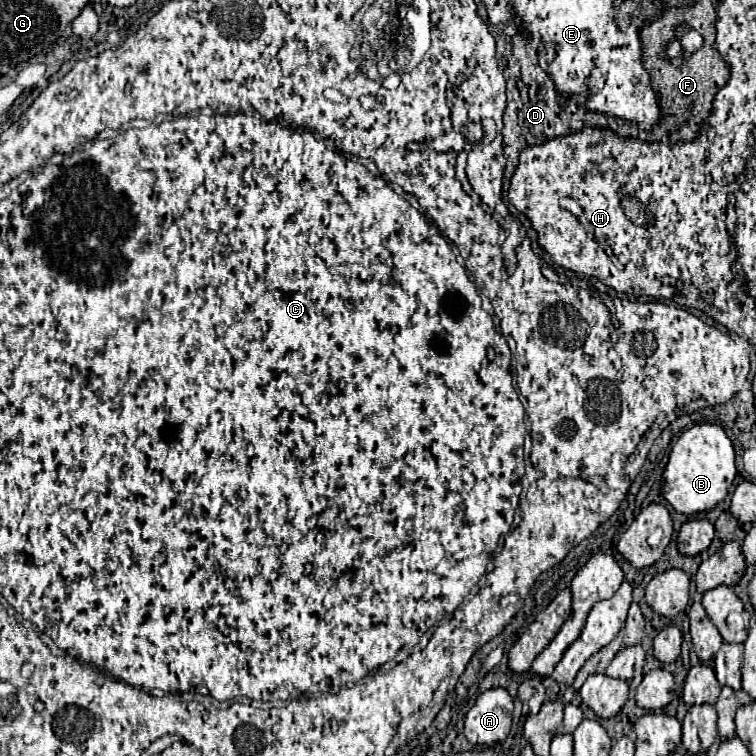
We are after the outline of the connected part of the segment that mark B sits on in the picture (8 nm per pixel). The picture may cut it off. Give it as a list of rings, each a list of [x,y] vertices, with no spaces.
[[[698,424],[678,438],[662,474],[662,494],[678,514],[700,514],[712,510],[728,496],[736,476],[734,446],[726,432],[716,424]]]

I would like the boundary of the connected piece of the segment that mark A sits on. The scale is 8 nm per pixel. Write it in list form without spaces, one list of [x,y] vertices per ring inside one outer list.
[[[492,688],[478,696],[464,720],[468,742],[478,746],[494,746],[510,734],[512,696],[504,688]]]

